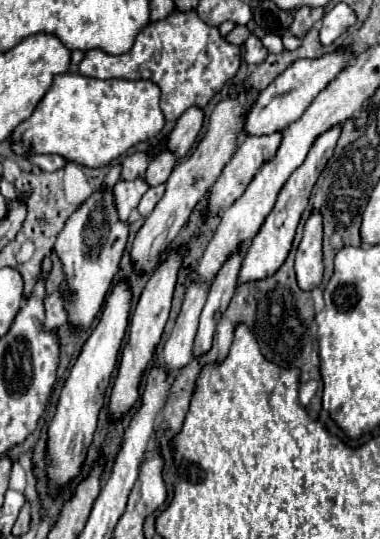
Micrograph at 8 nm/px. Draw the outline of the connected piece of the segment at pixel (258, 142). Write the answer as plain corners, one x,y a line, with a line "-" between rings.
277,131
277,133
271,133
271,135
247,135
243,139
243,143
237,147
233,159
225,165
221,177
217,179
217,183
211,187
211,193
209,193
209,211
211,213
217,213
221,207
231,207
247,189
247,185
253,181
253,177
257,175
257,171
275,157
277,153
277,147
281,145
281,139
283,139
283,133

